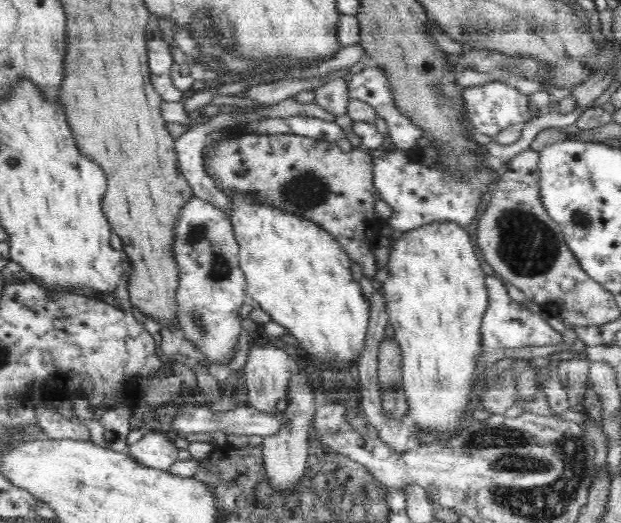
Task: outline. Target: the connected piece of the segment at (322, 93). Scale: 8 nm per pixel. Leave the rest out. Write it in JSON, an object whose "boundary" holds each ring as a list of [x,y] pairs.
{"boundary":[[[337,77],[324,82],[315,89],[314,104],[334,116],[348,114],[349,91],[345,77]]]}

